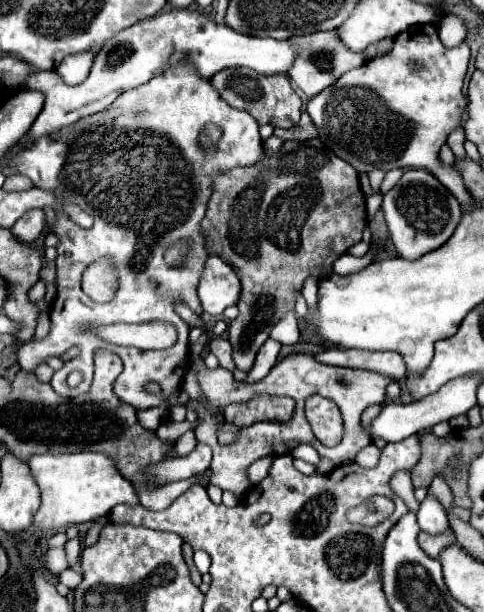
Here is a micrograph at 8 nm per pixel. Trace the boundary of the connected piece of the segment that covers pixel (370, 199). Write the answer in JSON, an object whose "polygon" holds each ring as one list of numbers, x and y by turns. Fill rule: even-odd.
{"polygon":[[373,193,366,198,366,210,369,222,372,221,376,212,381,208,382,199,381,193]]}

